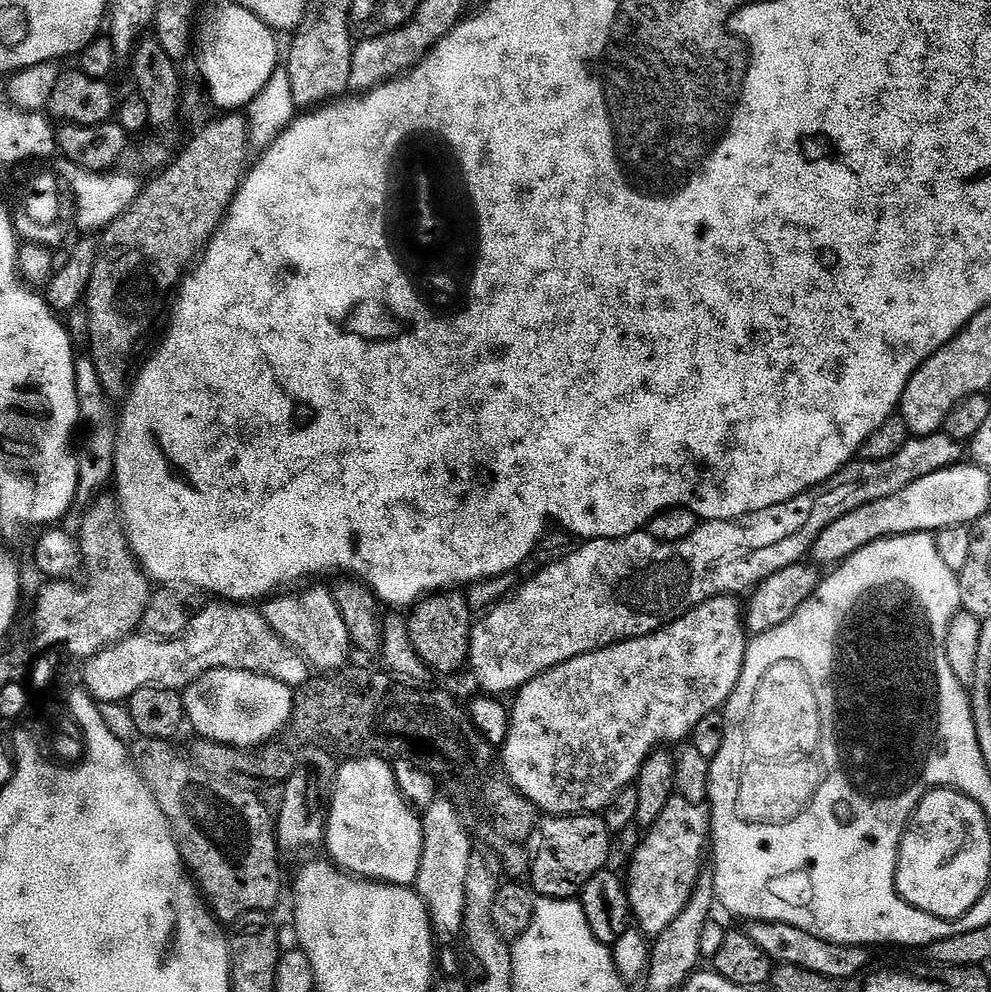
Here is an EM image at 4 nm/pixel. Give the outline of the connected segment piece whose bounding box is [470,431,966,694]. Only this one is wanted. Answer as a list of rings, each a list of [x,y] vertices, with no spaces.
[[[938,431],[930,436],[909,438],[889,460],[880,461],[878,468],[854,468],[849,464],[819,485],[818,490],[803,492],[793,500],[751,512],[749,516],[737,520],[697,523],[694,532],[678,542],[662,542],[646,530],[609,540],[584,540],[581,548],[574,549],[569,556],[534,573],[521,586],[520,593],[518,588],[511,598],[491,605],[487,609],[488,617],[485,618],[484,625],[480,625],[480,622],[473,623],[470,668],[476,671],[476,680],[484,687],[481,689],[485,693],[512,694],[529,684],[535,676],[582,654],[609,648],[612,644],[630,640],[633,636],[649,636],[651,632],[657,632],[661,628],[662,622],[675,620],[683,612],[689,612],[712,596],[740,594],[740,584],[748,584],[748,580],[756,582],[756,576],[764,580],[764,572],[768,572],[768,568],[764,568],[764,564],[756,564],[756,556],[748,556],[748,552],[752,552],[752,548],[764,548],[764,544],[772,544],[772,540],[780,540],[780,536],[788,536],[788,524],[800,524],[800,520],[808,520],[808,512],[812,512],[812,504],[816,504],[816,500],[824,500],[824,496],[832,496],[832,492],[852,492],[852,488],[856,488],[860,496],[864,496],[864,488],[872,488],[868,496],[873,500],[886,498],[926,474],[934,474],[951,464],[961,463],[965,456],[966,448],[961,441]]]

